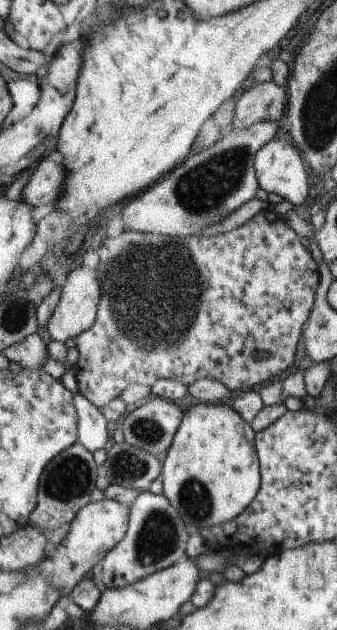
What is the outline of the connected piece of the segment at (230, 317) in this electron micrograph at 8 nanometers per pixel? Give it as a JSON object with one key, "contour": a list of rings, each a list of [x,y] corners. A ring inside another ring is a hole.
{"contour":[[[271,207],[261,210],[253,215],[237,229],[215,233],[215,235],[201,235],[192,233],[187,236],[165,237],[145,232],[137,232],[127,229],[118,237],[108,238],[103,247],[99,246],[100,264],[98,265],[98,277],[102,284],[102,297],[98,306],[98,317],[91,328],[79,334],[77,347],[79,352],[78,362],[75,365],[75,375],[78,389],[97,408],[107,407],[109,403],[118,399],[119,395],[133,383],[153,387],[163,379],[175,380],[187,387],[199,379],[209,379],[221,383],[232,393],[238,394],[239,390],[245,392],[258,392],[259,389],[273,384],[290,371],[294,361],[296,344],[302,333],[302,328],[309,317],[312,303],[315,299],[317,283],[319,283],[319,271],[317,263],[307,249],[299,242],[300,236],[293,233],[282,217],[274,214]]]}

